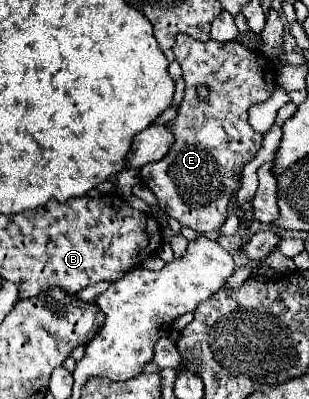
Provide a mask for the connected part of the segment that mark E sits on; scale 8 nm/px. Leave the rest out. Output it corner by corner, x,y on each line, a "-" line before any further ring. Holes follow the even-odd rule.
179,33
177,41
173,45
173,53
177,63
183,69
183,79
185,79
185,97
181,101
181,107
177,111
177,117
167,123
167,129
175,137
171,149
161,161
147,163
141,171
139,177
143,183
157,195
159,207
175,217
181,225
191,227
193,231
215,231
223,225
227,217
227,201
231,193
239,187
239,173
241,165
251,161
261,147
261,135
255,135
249,125
249,109
257,103
267,101
277,83
275,83
275,65
259,51
249,51
243,47
239,41
197,41
187,33
-
205,85
209,89
209,95
205,101
199,99
197,87

